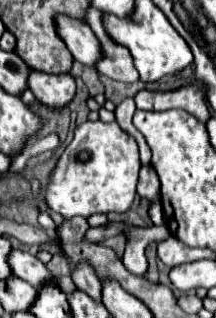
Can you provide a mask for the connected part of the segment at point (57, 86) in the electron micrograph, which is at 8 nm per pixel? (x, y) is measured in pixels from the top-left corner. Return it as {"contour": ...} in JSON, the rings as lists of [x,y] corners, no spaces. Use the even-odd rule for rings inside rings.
{"contour":[[[28,68],[28,88],[40,102],[52,108],[66,106],[76,92],[76,84],[70,74],[44,74],[32,68]]]}

